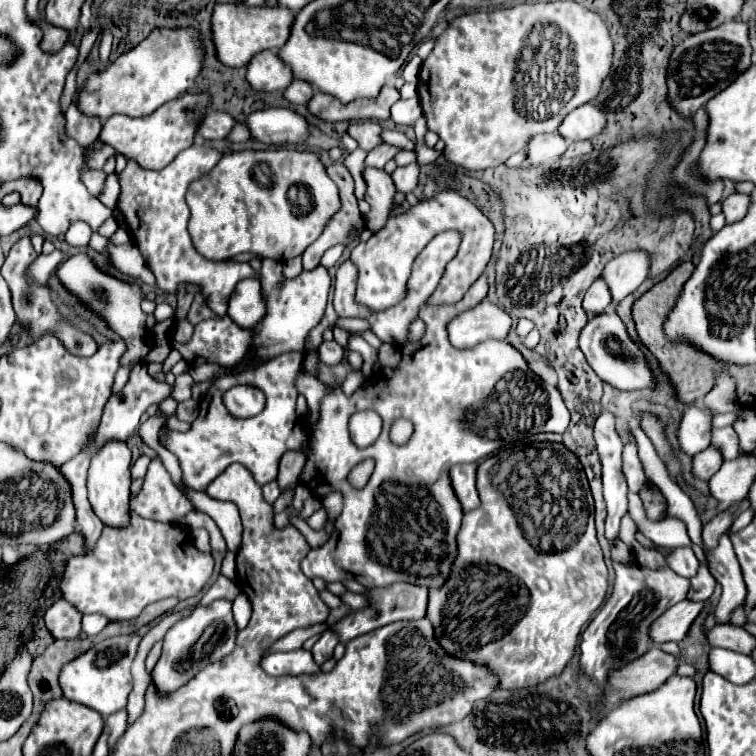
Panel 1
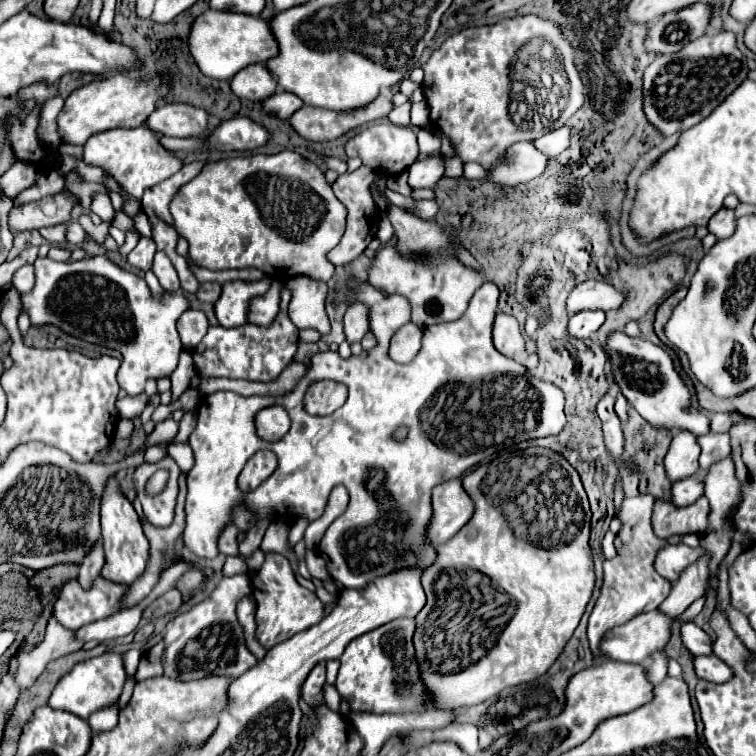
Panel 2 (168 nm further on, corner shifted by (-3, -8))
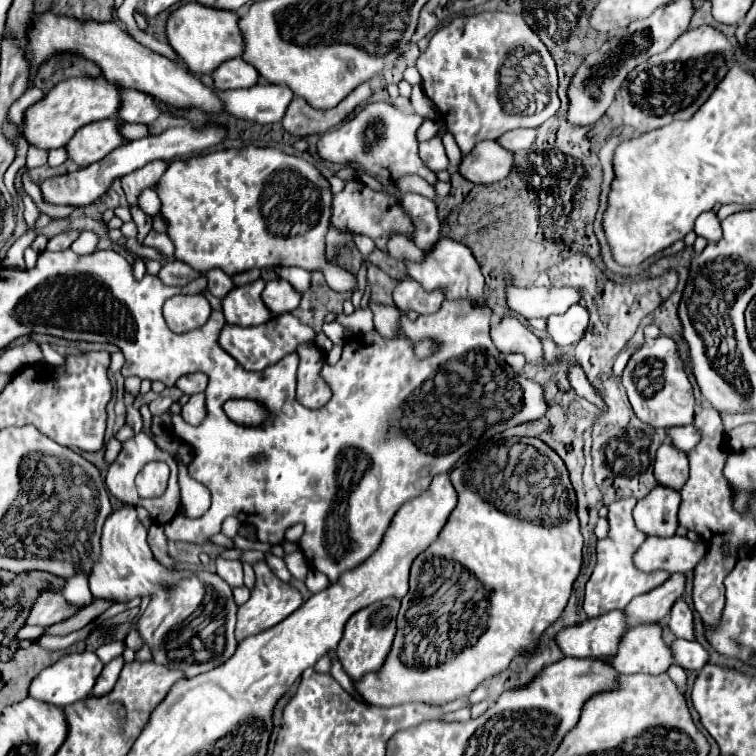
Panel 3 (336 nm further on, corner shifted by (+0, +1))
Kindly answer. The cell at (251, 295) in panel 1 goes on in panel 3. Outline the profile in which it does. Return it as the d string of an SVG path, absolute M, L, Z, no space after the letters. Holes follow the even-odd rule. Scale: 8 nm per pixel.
M284 279L268 281L262 291L262 299L264 299L264 305L268 307L268 311L272 311L272 315L294 311L300 303L300 295Z

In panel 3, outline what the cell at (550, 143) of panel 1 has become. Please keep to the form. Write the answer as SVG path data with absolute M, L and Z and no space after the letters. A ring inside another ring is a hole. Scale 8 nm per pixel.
M496 141L478 143L464 155L460 173L474 183L496 183L506 179L516 165L516 153L500 147Z

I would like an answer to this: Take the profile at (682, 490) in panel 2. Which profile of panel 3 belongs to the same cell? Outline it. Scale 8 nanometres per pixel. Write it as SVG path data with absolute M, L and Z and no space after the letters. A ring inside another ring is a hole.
M656 487L656 489L652 489L644 499L638 501L638 505L634 509L634 519L636 519L638 529L644 531L646 535L658 535L658 537L672 537L672 535L676 535L678 505L680 505L680 491L672 491L670 487Z

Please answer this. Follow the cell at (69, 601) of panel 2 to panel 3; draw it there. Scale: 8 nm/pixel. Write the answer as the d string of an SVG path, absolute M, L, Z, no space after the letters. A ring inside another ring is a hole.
M44 591L32 607L32 613L28 617L28 625L62 623L68 617L76 615L78 611L80 611L80 607L72 607L72 603L68 603L64 599L64 595L60 595L56 591Z

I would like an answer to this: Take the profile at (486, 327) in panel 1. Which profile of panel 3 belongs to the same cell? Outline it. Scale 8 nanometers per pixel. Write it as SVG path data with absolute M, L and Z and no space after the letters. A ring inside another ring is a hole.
M502 317L492 323L490 337L500 353L524 353L526 363L544 363L544 351L540 339L516 317Z

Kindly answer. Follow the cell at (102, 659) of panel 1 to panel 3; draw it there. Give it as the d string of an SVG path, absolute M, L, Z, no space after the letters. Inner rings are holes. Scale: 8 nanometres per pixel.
M84 651L84 653L72 653L62 657L60 661L56 661L54 665L46 667L30 685L30 695L34 699L58 705L58 707L68 707L80 699L86 699L92 691L92 687L96 685L96 679L100 677L104 669L104 663L98 659L96 653L92 651Z

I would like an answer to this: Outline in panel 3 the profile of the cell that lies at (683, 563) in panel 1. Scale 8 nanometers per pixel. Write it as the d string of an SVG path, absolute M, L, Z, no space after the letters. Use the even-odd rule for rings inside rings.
M648 537L642 547L634 555L634 563L642 571L658 571L664 569L668 573L688 573L694 571L696 563L700 563L708 555L708 545L698 539L690 541L688 537Z

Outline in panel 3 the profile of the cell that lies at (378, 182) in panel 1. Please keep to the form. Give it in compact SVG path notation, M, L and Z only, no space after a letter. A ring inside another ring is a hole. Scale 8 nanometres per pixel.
M440 237L434 243L434 247L424 253L420 263L406 261L406 271L428 291L440 287L446 293L446 299L460 299L460 297L474 301L484 299L484 275L480 271L480 265L472 257L472 251L448 237Z

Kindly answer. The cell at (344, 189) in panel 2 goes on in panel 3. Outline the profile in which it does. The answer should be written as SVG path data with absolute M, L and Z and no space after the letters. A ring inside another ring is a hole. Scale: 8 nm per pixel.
M352 179L346 181L344 189L334 195L334 203L332 203L332 225L344 233L344 235L368 235L376 241L376 247L386 251L386 241L390 237L390 233L406 233L412 237L412 221L410 217L400 209L398 205L398 197L394 195L386 195L386 193L378 193L370 187L366 187L362 181Z

